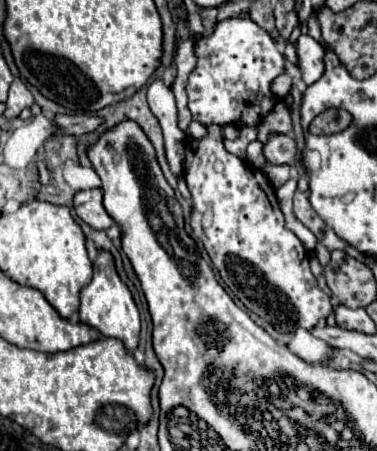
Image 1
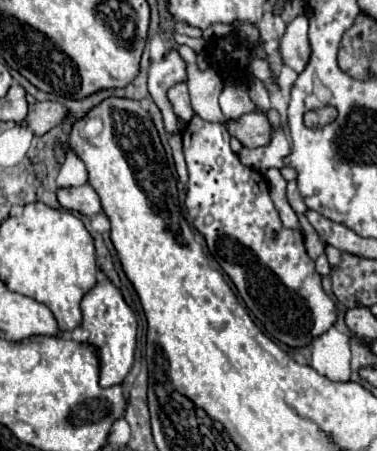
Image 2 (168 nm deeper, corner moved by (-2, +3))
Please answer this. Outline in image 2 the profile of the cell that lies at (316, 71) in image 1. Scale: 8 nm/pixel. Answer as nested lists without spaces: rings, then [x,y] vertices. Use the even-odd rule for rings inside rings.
[[[297,16],[285,30],[281,38],[281,56],[285,66],[293,68],[295,72],[303,72],[305,66],[309,64],[311,58],[311,44],[307,38],[307,28],[309,22],[305,16]]]

